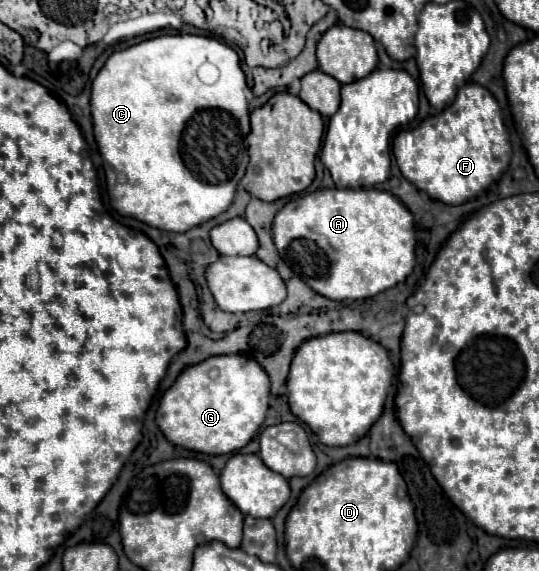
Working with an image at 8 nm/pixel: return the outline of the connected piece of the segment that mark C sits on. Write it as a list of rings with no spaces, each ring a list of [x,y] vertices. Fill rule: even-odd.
[[[197,34],[159,36],[159,38],[139,42],[131,48],[119,50],[113,56],[109,56],[105,66],[99,70],[97,78],[93,80],[91,114],[93,114],[93,126],[95,126],[95,140],[97,140],[99,152],[103,156],[103,170],[105,170],[105,178],[107,178],[111,206],[123,216],[137,218],[153,228],[167,230],[167,232],[187,232],[189,228],[195,228],[215,216],[219,216],[221,212],[225,212],[229,208],[229,204],[233,202],[237,184],[243,178],[247,162],[249,162],[247,144],[245,144],[245,136],[249,134],[249,108],[247,108],[247,100],[245,100],[245,86],[247,86],[247,80],[239,68],[237,52],[231,46],[219,42],[217,38],[211,38],[211,36],[197,36]]]

